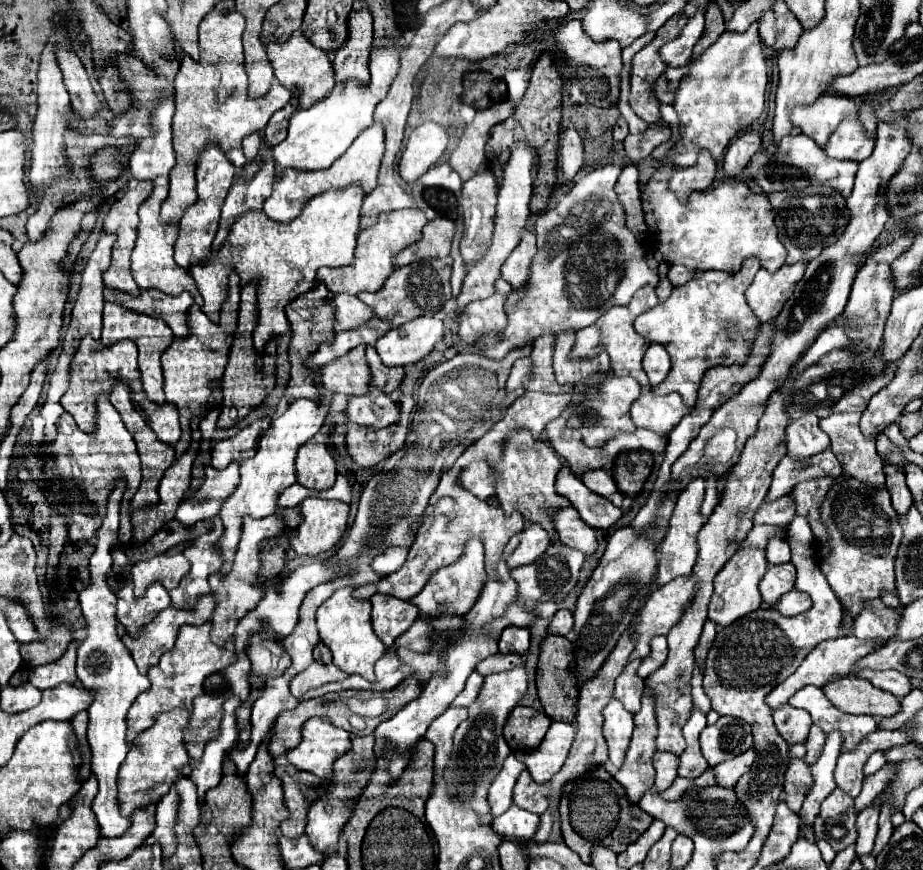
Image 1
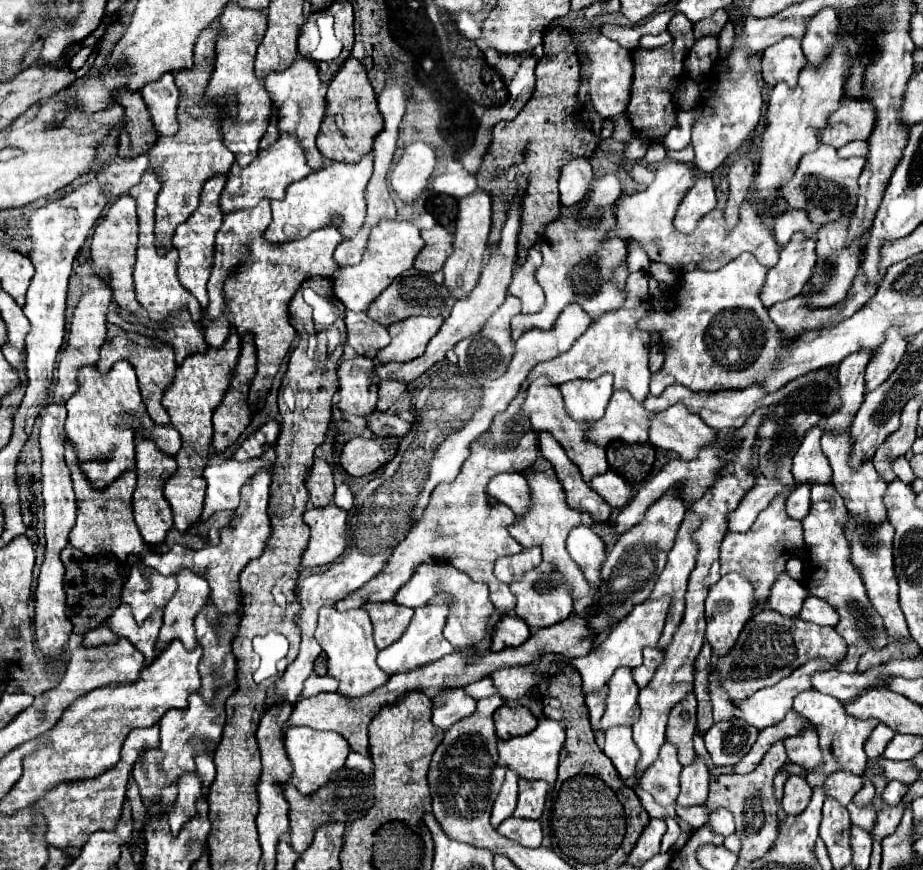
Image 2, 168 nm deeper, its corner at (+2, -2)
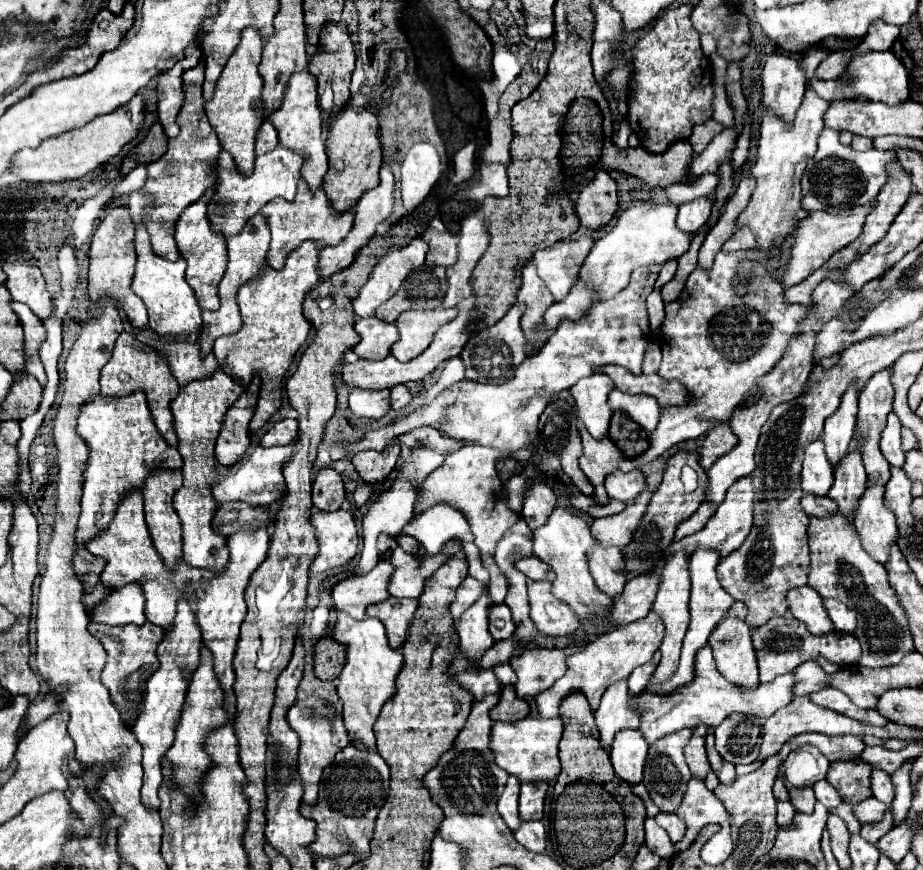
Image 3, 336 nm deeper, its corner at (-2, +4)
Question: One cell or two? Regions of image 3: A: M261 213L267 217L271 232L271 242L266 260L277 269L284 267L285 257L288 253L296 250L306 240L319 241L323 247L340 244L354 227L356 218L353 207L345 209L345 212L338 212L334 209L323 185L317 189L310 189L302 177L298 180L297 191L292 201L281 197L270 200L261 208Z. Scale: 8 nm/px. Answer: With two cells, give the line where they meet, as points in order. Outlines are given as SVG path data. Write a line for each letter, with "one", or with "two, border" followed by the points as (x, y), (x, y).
A: one

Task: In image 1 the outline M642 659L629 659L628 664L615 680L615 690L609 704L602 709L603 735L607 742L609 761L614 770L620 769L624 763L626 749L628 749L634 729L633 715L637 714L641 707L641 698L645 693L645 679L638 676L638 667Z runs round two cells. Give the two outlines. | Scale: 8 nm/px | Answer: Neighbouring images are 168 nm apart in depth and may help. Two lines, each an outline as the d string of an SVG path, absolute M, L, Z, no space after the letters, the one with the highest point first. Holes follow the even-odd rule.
M629 659L628 664L615 680L615 690L613 697L620 700L624 708L637 714L641 707L641 698L645 693L645 679L638 676L638 667L642 659Z
M612 697L609 704L602 709L603 735L607 742L609 761L614 770L620 769L624 763L626 749L628 749L634 729L634 720L620 700Z

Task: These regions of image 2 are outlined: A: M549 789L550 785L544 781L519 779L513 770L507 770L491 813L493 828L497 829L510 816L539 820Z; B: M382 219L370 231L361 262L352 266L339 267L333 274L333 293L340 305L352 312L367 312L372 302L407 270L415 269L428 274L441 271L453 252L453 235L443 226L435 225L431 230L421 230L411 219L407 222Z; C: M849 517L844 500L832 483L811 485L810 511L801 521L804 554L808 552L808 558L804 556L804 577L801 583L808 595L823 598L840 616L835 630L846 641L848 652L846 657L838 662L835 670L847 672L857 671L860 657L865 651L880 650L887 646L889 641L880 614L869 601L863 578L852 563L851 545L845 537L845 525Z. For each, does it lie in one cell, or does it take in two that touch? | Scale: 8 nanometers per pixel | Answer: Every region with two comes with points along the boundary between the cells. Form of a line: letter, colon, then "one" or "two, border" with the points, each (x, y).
A: two, border (519, 779), (517, 797), (513, 815)
B: two, border (421, 231), (420, 237), (424, 244), (415, 256), (413, 268)
C: one

